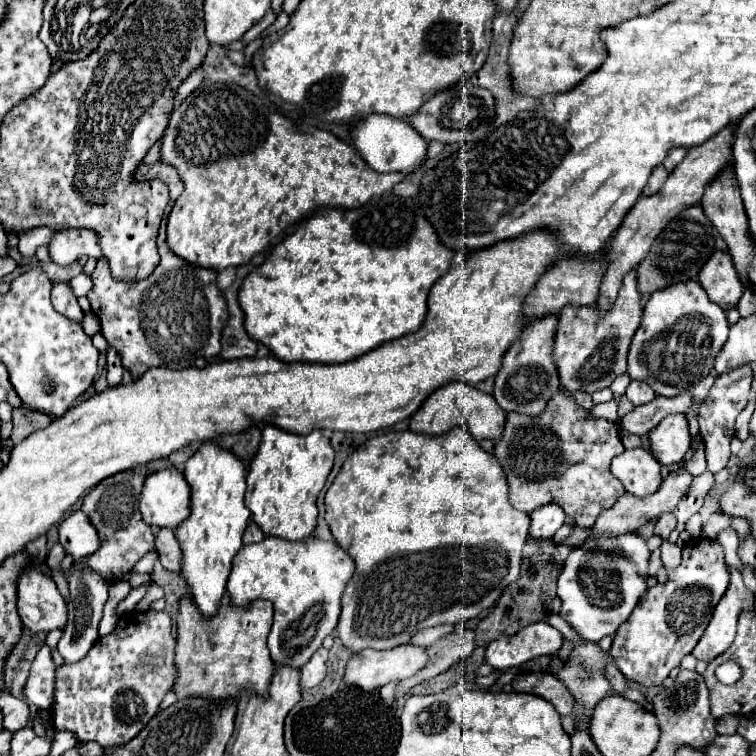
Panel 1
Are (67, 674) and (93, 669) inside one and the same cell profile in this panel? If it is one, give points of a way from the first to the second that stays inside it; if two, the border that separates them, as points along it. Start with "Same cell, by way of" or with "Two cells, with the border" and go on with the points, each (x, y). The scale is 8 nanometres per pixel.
Same cell, by way of (80, 666)

